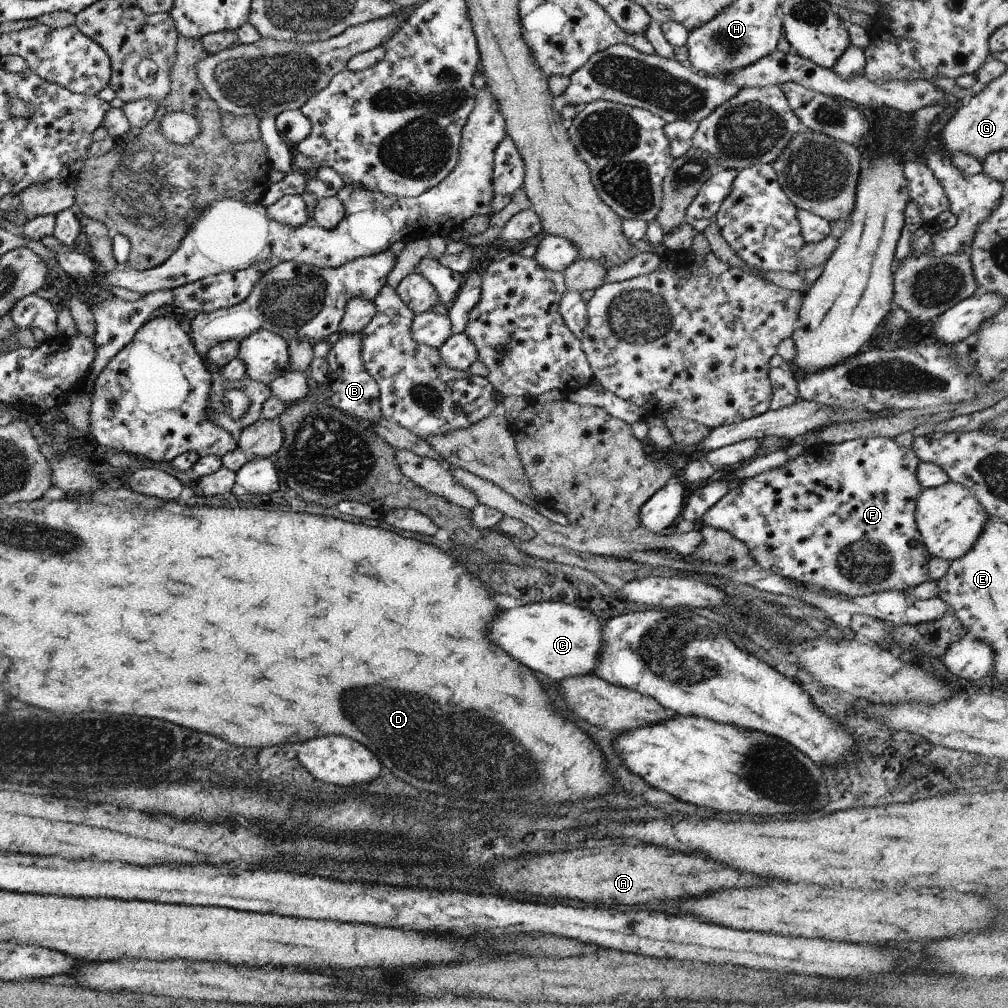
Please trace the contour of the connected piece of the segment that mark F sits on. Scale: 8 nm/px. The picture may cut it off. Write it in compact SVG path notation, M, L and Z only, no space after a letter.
M860 437L835 445L814 444L812 447L806 448L803 454L794 459L788 459L786 464L744 479L739 485L736 485L736 488L730 489L711 506L703 514L701 520L704 526L708 525L726 531L729 535L743 542L748 547L750 556L752 560L755 560L758 569L773 572L781 576L782 579L792 581L806 589L816 592L821 590L833 592L844 595L845 598L868 596L882 591L905 592L930 580L927 566L932 556L922 542L915 519L916 501L923 490L916 476L916 469L919 464L920 460L912 448L901 447L896 444L895 439L887 439L886 437L868 437L867 439Z

